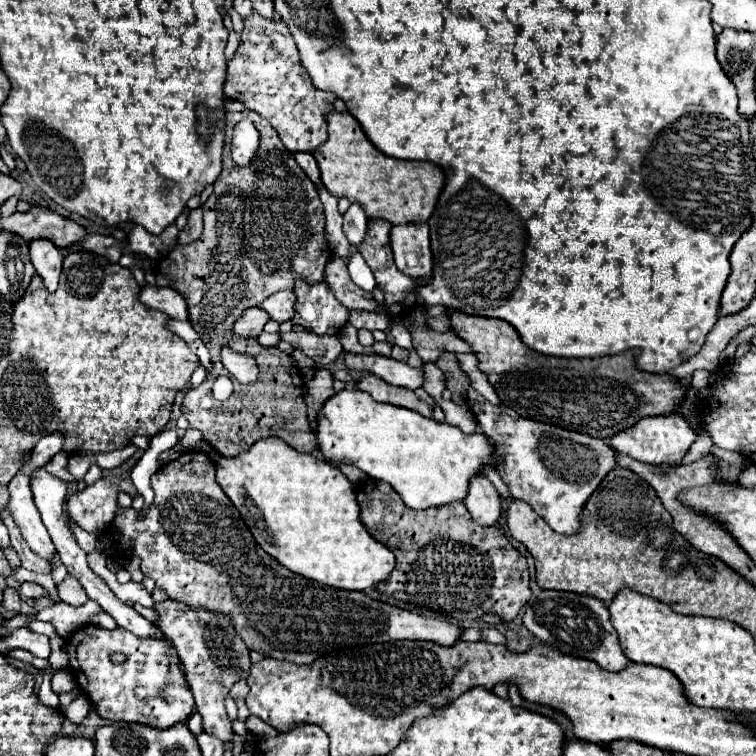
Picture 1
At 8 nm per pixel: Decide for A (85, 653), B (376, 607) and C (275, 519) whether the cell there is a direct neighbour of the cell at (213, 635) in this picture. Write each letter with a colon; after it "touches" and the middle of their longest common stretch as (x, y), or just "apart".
A: touches (183, 673)
B: touches (218, 613)
C: apart

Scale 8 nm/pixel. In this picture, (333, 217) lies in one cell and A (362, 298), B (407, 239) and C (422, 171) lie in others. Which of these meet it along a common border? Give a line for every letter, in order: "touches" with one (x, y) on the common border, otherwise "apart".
A: touches (340, 258)
B: apart
C: touches (330, 192)

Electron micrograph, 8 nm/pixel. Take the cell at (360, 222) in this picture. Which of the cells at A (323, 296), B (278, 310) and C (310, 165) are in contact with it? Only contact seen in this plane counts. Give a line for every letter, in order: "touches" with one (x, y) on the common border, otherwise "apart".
A: apart
B: apart
C: apart

